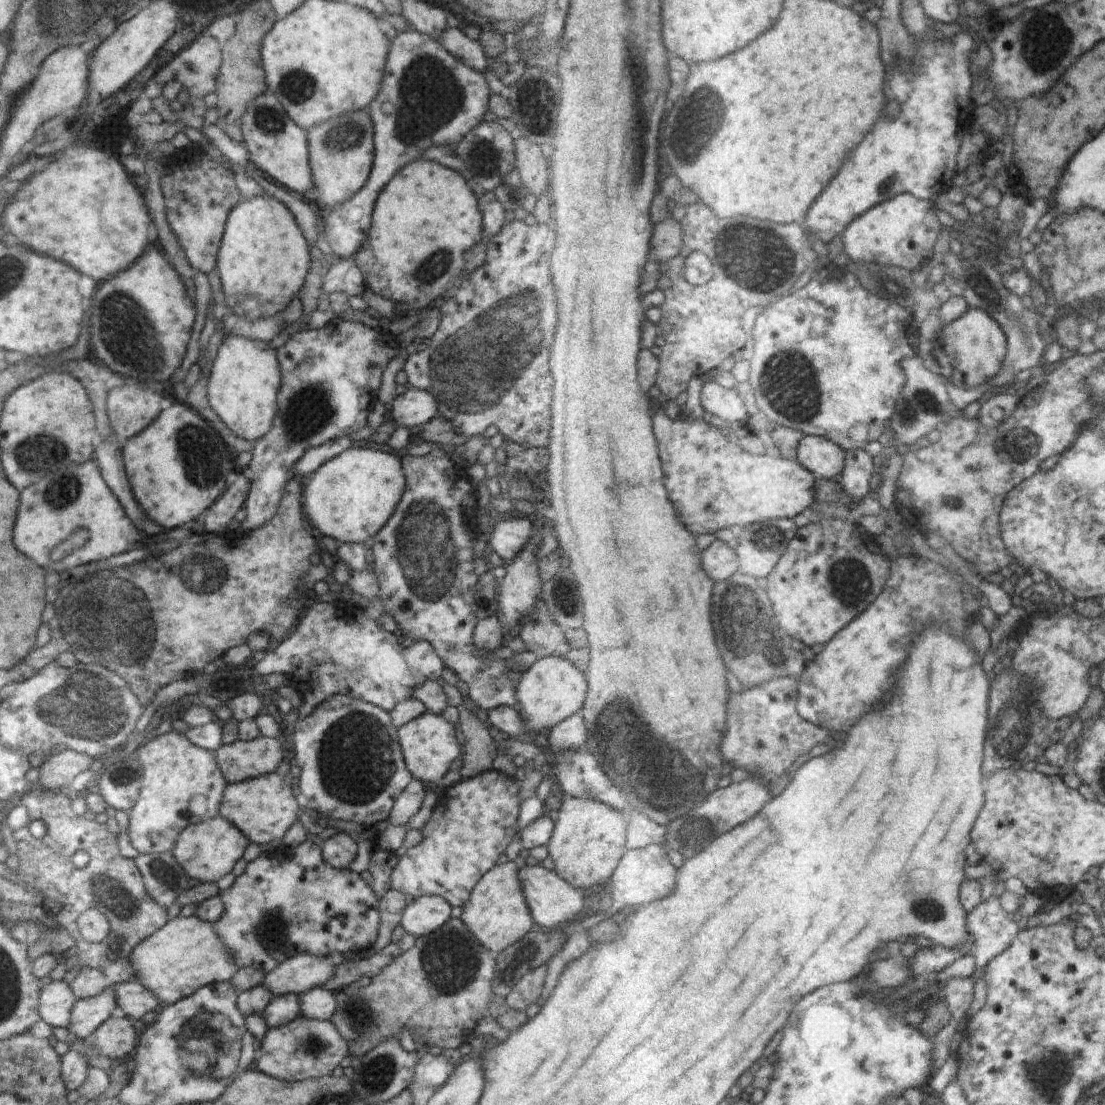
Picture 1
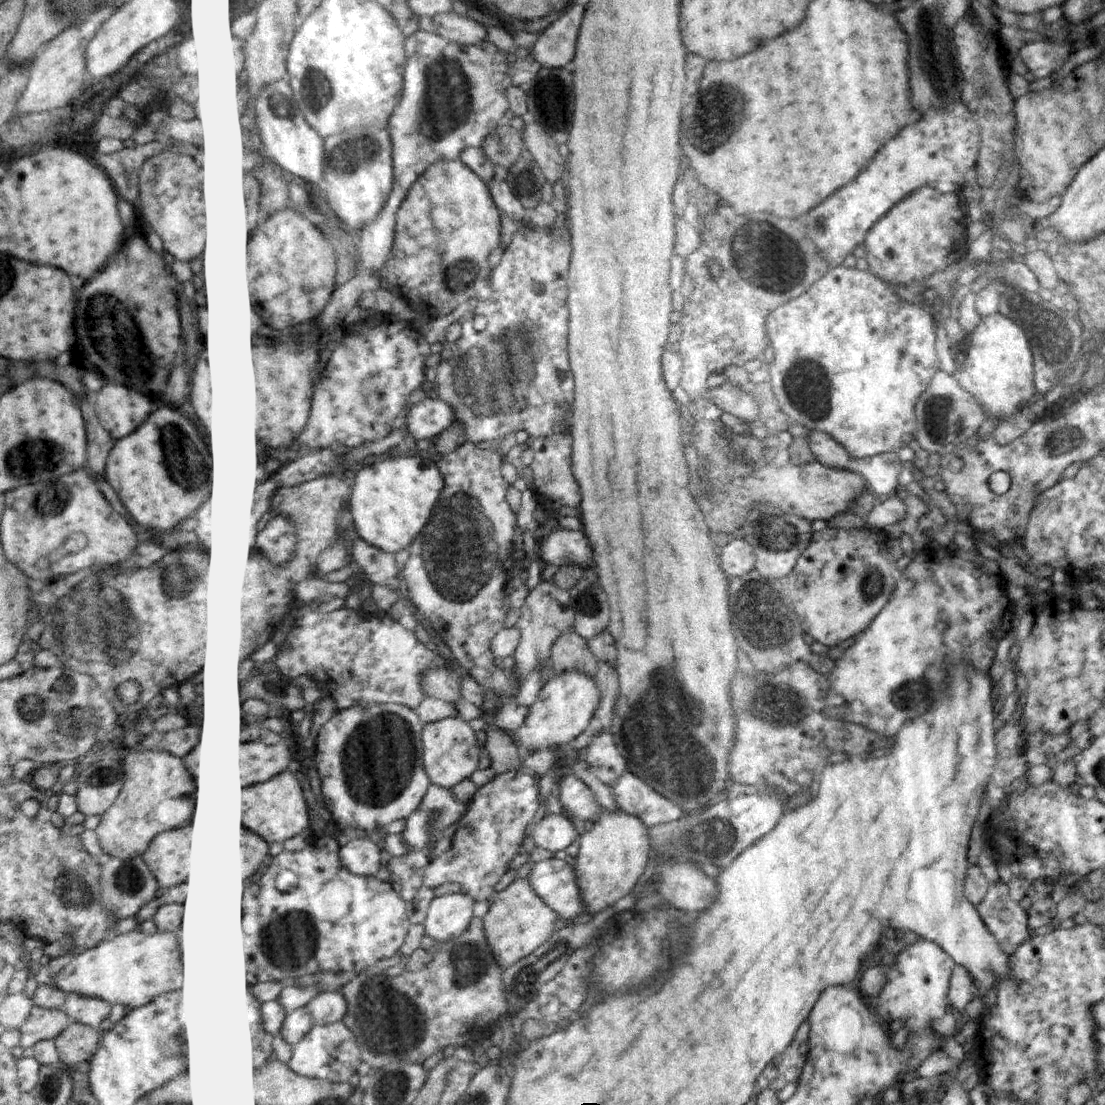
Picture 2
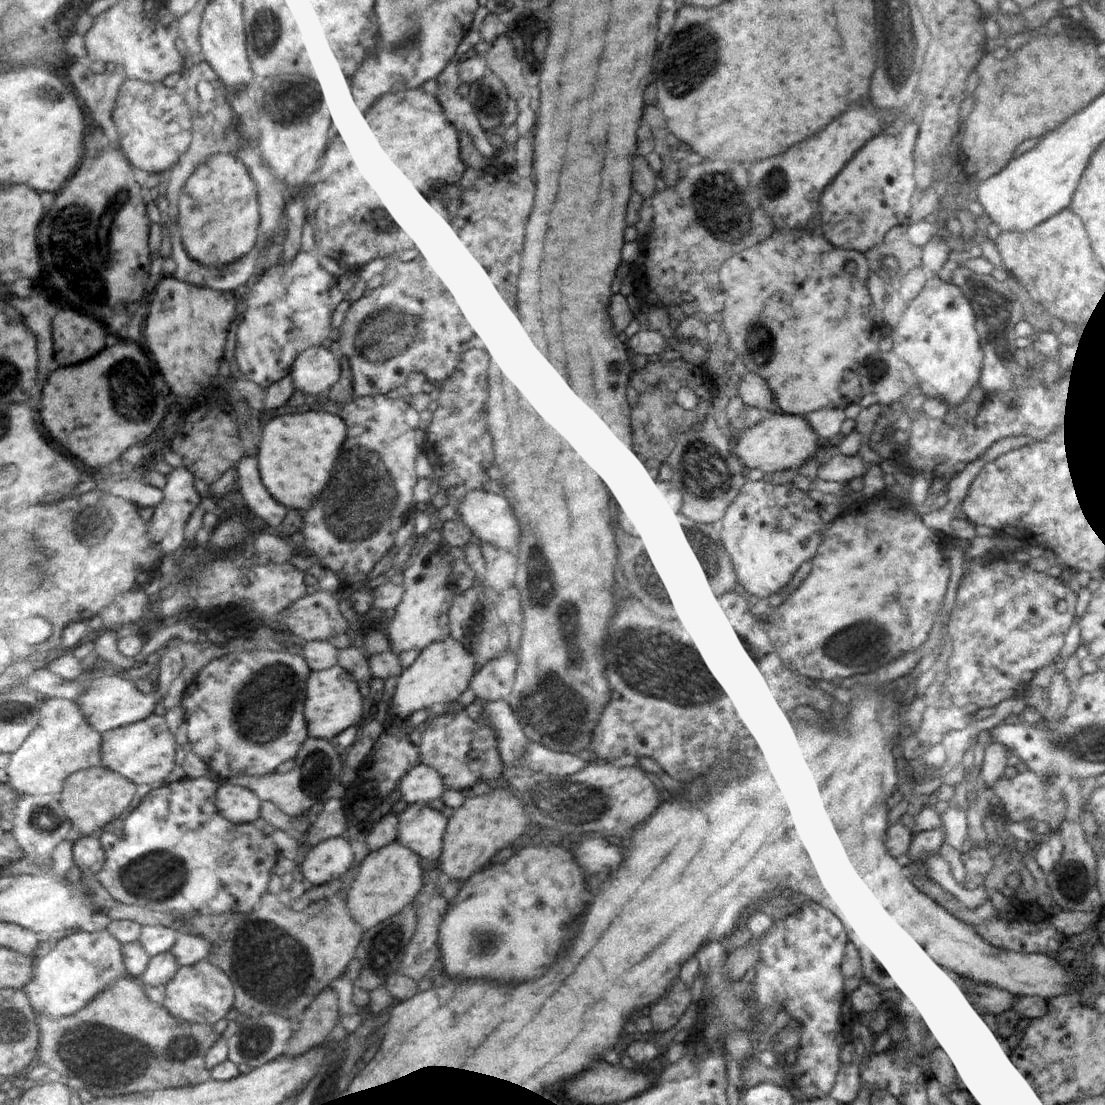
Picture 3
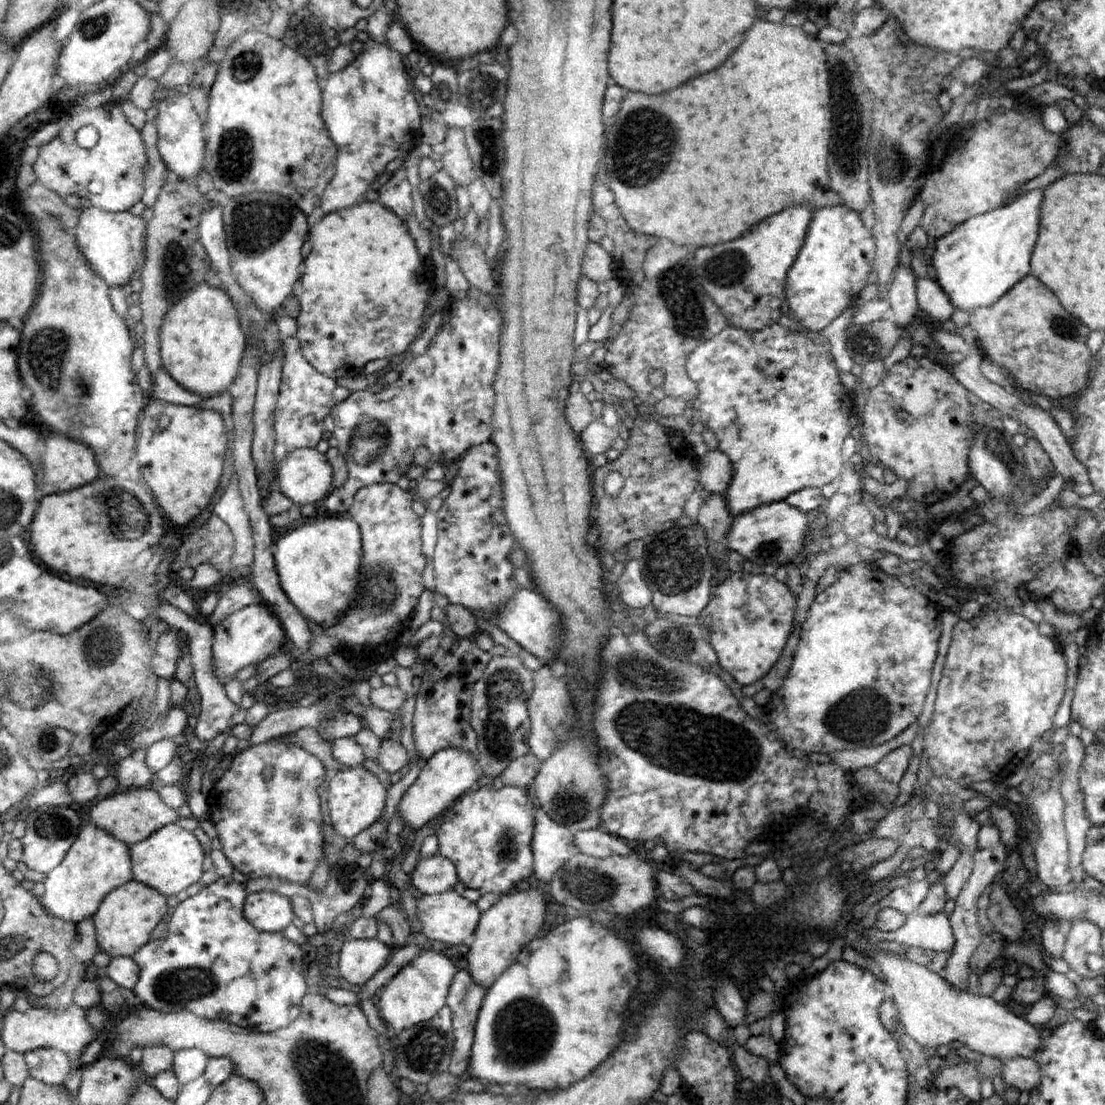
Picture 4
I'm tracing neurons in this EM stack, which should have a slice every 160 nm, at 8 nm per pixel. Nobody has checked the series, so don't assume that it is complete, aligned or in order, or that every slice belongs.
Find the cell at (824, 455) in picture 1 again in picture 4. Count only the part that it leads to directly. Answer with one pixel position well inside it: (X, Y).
(718, 472)

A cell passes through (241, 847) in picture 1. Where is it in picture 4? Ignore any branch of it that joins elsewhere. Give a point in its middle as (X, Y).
(128, 914)

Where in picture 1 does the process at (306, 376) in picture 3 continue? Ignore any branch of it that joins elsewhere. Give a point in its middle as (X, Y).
(412, 408)

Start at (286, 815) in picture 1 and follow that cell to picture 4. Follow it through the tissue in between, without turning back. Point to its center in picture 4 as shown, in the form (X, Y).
(171, 860)

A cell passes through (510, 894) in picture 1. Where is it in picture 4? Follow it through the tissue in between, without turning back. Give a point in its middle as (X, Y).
(416, 995)

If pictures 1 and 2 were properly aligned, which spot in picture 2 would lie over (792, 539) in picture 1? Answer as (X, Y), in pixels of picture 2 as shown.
(809, 539)

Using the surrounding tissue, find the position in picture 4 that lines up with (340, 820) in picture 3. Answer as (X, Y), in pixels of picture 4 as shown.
(373, 915)

